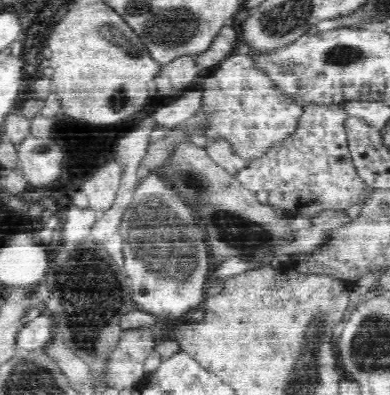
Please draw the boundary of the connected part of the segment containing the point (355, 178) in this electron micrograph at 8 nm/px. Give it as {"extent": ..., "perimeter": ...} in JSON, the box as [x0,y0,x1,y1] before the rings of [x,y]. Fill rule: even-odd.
{"extent":[205,103,367,218],"perimeter":[[[311,103],[303,106],[301,118],[298,119],[294,131],[258,157],[241,158],[233,151],[233,143],[229,144],[225,139],[217,144],[208,143],[205,149],[243,188],[254,193],[267,190],[268,196],[271,196],[268,198],[269,205],[281,209],[282,212],[291,212],[291,215],[315,218],[321,212],[345,210],[353,204],[361,203],[359,196],[363,196],[367,188],[356,172],[348,149],[344,125],[347,118],[348,113],[344,106]],[[297,204],[305,204],[305,208],[295,208]]]}

